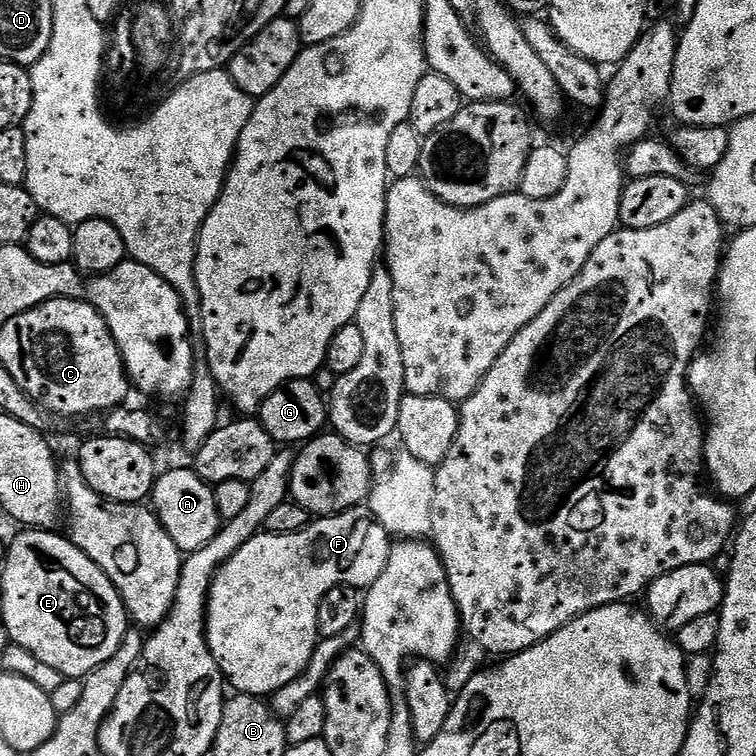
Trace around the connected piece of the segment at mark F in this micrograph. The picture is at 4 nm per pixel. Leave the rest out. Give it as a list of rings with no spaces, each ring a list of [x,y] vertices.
[[[357,506],[347,508],[344,512],[321,515],[294,534],[274,534],[265,530],[259,536],[250,538],[250,542],[246,542],[246,546],[242,546],[242,550],[238,550],[238,554],[234,554],[218,569],[208,595],[208,618],[206,621],[208,645],[214,654],[214,662],[218,662],[225,681],[231,687],[233,684],[237,693],[261,698],[271,697],[272,693],[282,690],[282,686],[286,686],[286,682],[294,682],[294,678],[298,678],[306,670],[306,666],[316,649],[318,643],[318,606],[322,602],[322,598],[326,598],[326,594],[330,590],[334,590],[334,586],[345,584],[351,588],[366,590],[371,584],[378,582],[378,576],[382,574],[382,570],[386,570],[386,562],[390,558],[393,543],[393,537],[372,516],[371,510],[366,506]]]

